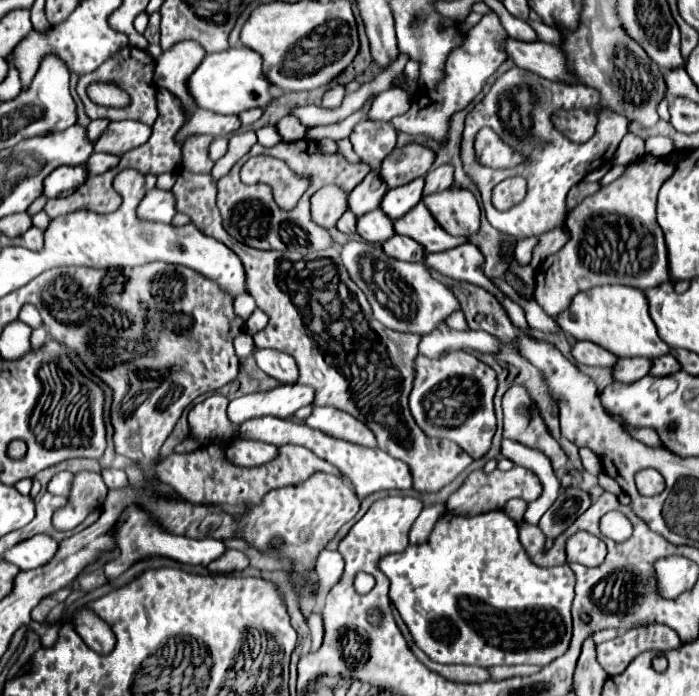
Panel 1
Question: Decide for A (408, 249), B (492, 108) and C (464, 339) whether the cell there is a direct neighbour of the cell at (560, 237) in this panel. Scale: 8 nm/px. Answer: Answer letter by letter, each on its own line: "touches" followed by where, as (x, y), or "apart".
A: apart
B: touches (551, 229)
C: apart

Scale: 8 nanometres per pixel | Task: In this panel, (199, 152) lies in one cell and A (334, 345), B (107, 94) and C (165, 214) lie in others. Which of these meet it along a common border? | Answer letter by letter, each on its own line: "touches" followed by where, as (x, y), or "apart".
A: touches (194, 171)
B: apart
C: apart

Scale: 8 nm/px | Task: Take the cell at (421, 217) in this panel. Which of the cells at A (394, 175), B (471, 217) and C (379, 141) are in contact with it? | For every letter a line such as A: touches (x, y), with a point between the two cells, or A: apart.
A: apart
B: touches (441, 225)
C: apart

